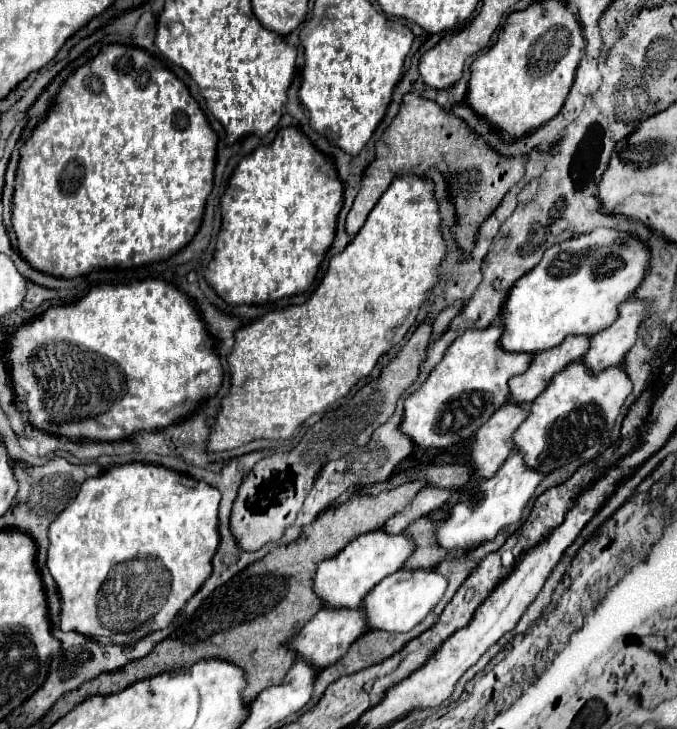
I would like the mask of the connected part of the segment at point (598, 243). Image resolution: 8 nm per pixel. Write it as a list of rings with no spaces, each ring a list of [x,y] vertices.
[[[597,228],[589,234],[575,236],[571,240],[551,246],[539,266],[531,274],[525,274],[511,288],[509,298],[505,302],[505,320],[501,324],[505,330],[501,346],[509,352],[537,354],[541,350],[559,346],[571,334],[593,336],[599,330],[611,326],[619,318],[619,304],[629,300],[643,282],[651,258],[651,250],[641,242],[641,238],[617,228]]]

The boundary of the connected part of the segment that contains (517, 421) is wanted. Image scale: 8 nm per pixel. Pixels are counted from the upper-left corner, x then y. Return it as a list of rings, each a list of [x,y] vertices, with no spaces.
[[[515,402],[501,406],[481,428],[475,432],[471,460],[475,464],[475,476],[491,478],[499,466],[517,452],[513,434],[527,420],[527,410]]]

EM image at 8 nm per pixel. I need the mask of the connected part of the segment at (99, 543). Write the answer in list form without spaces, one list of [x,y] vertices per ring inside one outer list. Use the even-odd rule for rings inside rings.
[[[123,464],[123,466],[111,466],[97,478],[87,478],[77,494],[77,498],[59,514],[59,518],[49,528],[49,552],[47,552],[47,568],[57,582],[59,596],[61,596],[61,630],[75,630],[87,638],[95,638],[95,642],[101,644],[117,644],[127,646],[131,642],[137,642],[139,638],[167,628],[175,614],[189,602],[189,598],[203,586],[203,582],[211,574],[211,560],[215,556],[215,550],[219,546],[219,500],[221,494],[217,488],[205,484],[203,480],[195,480],[187,474],[175,472],[165,466],[155,464]]]

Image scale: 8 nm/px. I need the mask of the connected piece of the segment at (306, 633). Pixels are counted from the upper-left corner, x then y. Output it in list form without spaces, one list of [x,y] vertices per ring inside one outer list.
[[[321,608],[303,628],[301,632],[291,640],[291,648],[311,662],[315,668],[327,668],[335,664],[339,658],[347,654],[351,644],[369,630],[367,626],[367,614],[363,608]]]

